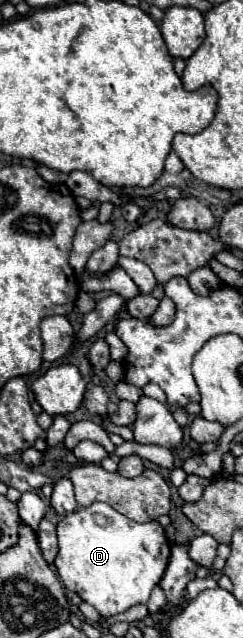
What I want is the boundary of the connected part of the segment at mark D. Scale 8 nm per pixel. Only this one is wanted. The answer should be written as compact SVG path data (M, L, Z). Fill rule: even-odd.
M92 503L66 515L56 531L60 551L54 565L64 587L78 593L102 617L112 617L124 613L132 605L146 603L170 559L168 539L158 521L130 521L108 503ZM164 545L166 553L162 553Z

